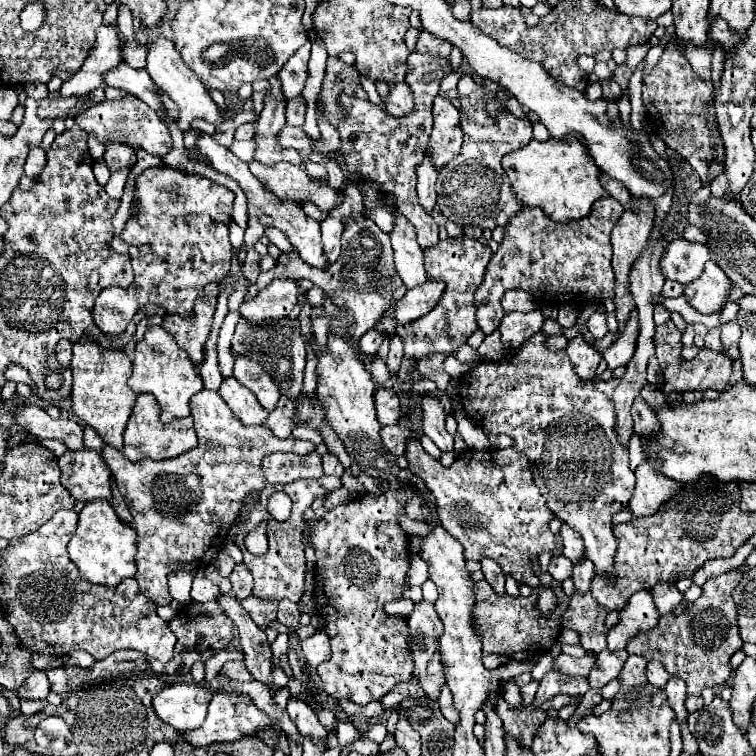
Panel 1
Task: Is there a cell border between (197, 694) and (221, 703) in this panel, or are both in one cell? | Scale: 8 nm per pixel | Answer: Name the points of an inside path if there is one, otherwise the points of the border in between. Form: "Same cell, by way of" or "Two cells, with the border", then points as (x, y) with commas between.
Two cells, with the border (184, 734), (188, 733), (189, 731), (194, 731), (195, 729), (198, 729), (205, 722), (205, 719), (208, 715), (209, 703), (213, 698), (214, 692)

